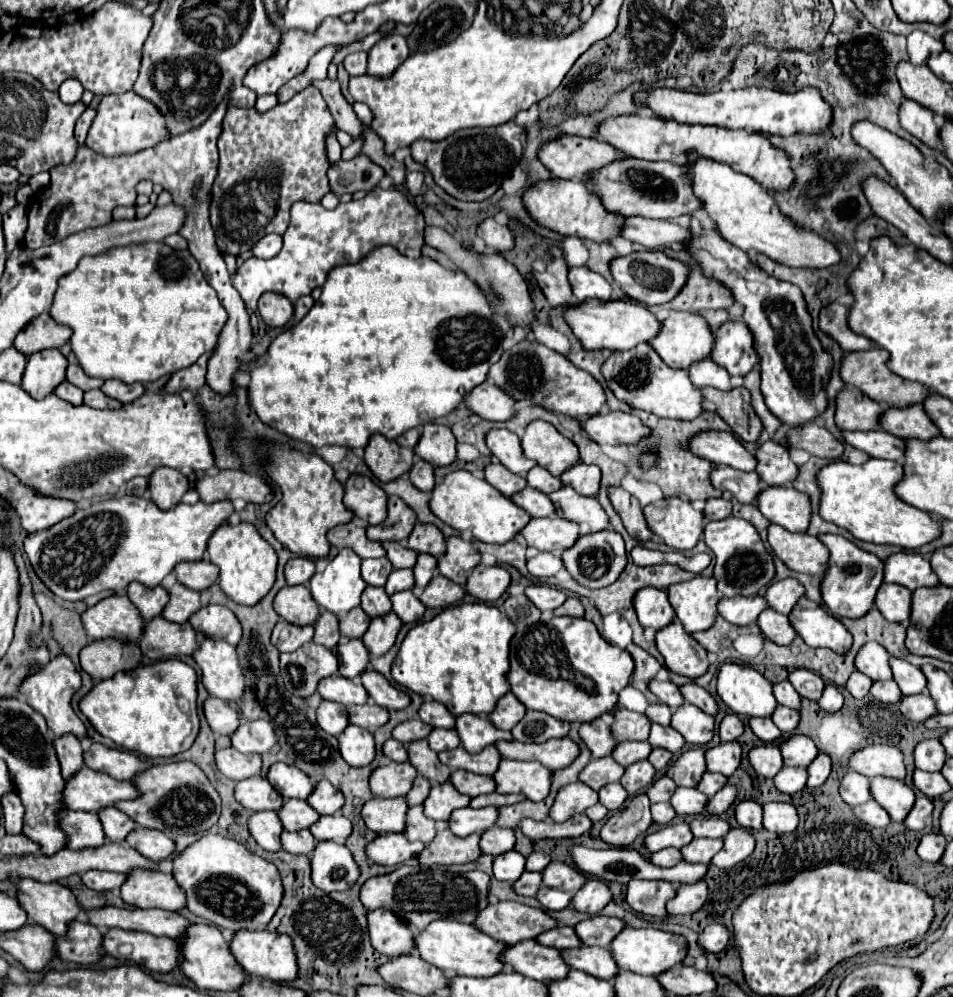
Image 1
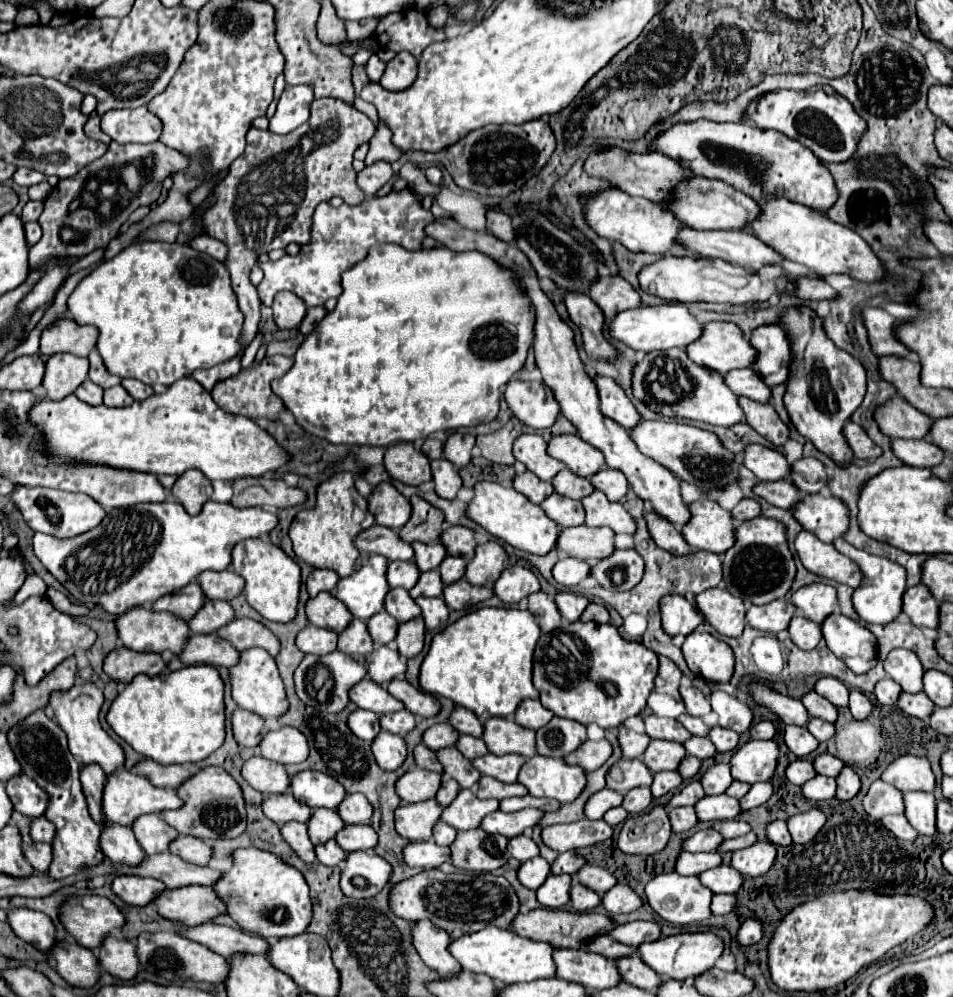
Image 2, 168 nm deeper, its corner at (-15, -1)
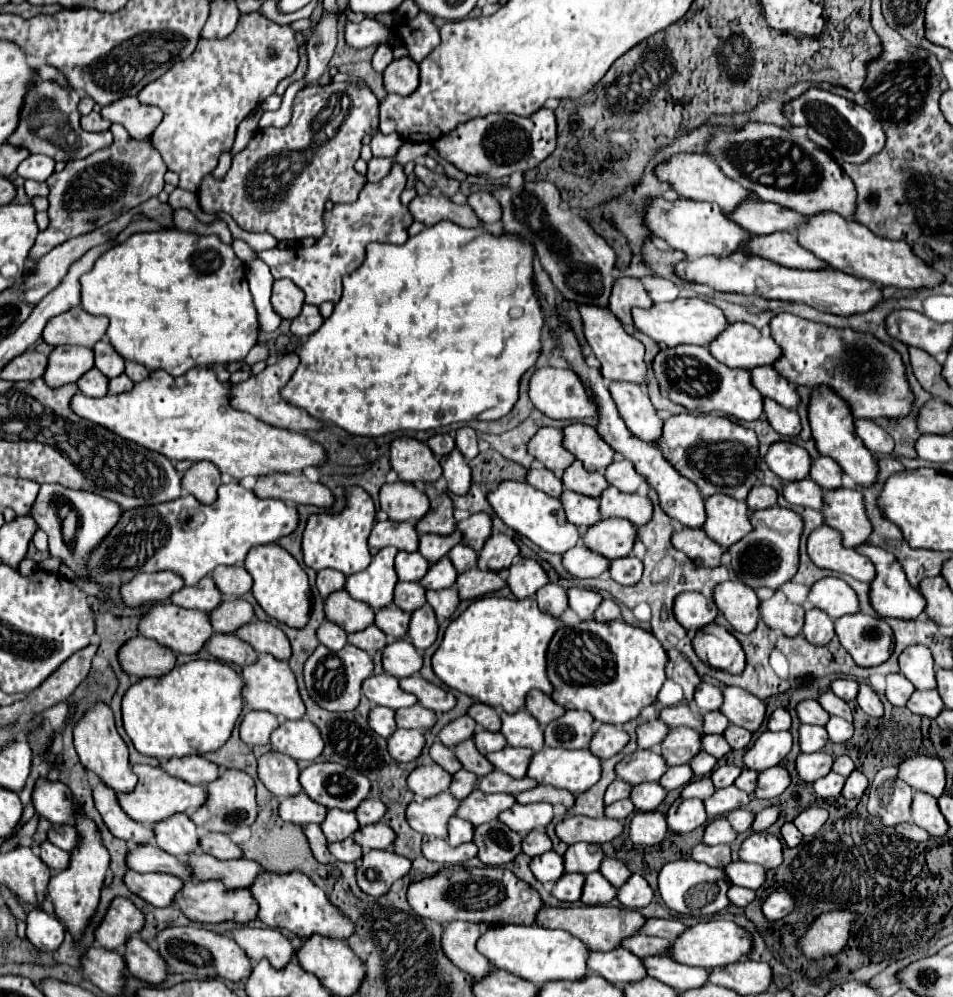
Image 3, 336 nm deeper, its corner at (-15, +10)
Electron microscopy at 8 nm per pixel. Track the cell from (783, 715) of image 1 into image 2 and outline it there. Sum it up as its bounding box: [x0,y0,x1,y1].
[807,718,835,742]

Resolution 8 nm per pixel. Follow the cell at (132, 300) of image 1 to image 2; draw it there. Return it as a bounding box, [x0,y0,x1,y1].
[67,242,243,384]

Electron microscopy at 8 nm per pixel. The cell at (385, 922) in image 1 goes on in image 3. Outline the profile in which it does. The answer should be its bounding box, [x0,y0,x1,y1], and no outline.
[443,921,491,979]

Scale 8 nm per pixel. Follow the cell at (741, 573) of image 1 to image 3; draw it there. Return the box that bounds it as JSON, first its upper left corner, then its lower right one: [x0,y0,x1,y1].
[727,507,803,589]

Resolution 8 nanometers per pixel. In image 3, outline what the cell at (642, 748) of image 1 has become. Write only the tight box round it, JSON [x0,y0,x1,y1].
[661,729,703,765]

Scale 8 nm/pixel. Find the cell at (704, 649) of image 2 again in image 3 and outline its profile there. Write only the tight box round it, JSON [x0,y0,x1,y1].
[693,625,745,673]

